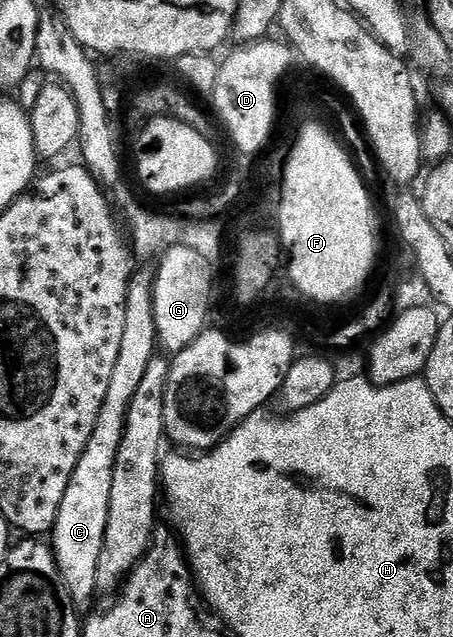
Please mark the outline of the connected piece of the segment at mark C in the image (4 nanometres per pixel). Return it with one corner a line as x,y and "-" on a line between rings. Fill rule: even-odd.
139,269
129,281
127,303
124,305
122,346
119,347
119,356
115,359
111,379
108,380
107,395
104,396
103,405
96,416
95,428
88,439
87,447
84,448
83,455
80,456
79,463
68,481
53,530
49,534
60,579
73,601
74,608
77,609
87,606
99,587
95,576
98,571
99,551
103,547
106,535
114,461
117,458
119,443
122,442
130,401
138,390
150,359
155,355
156,338
153,275
150,270
147,272

